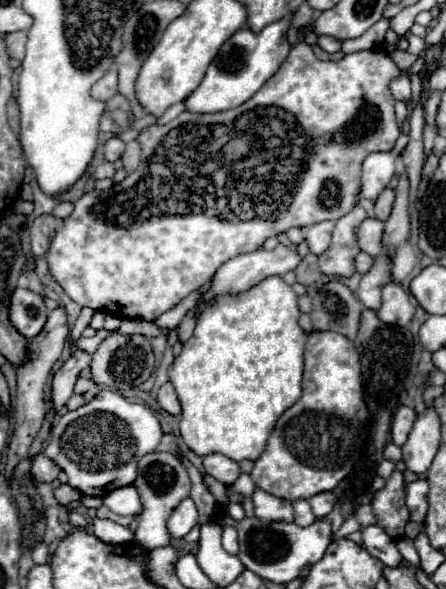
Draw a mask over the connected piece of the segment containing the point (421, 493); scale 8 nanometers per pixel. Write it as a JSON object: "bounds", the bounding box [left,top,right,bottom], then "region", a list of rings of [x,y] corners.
{"bounds":[406,479,428,523],"region":[[[418,479],[406,487],[406,507],[410,511],[410,521],[422,523],[428,509],[428,483],[426,479]]]}

